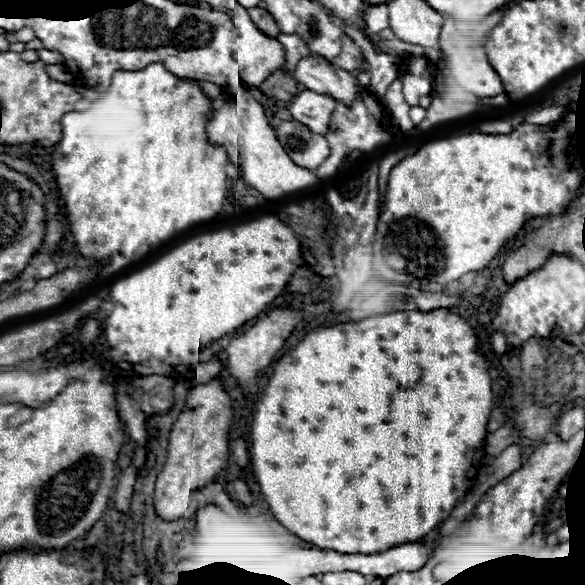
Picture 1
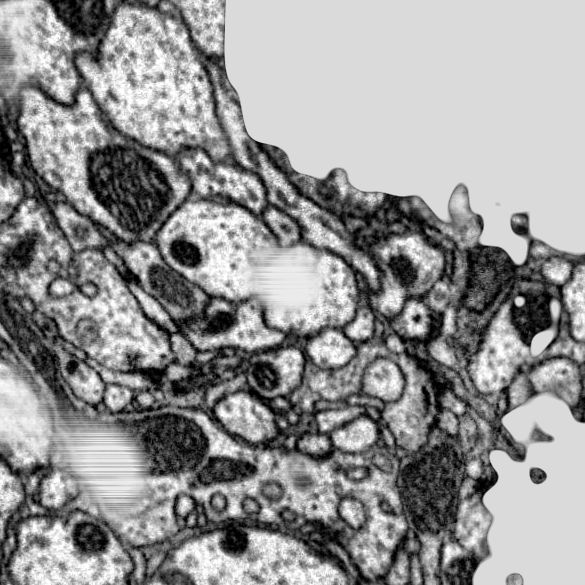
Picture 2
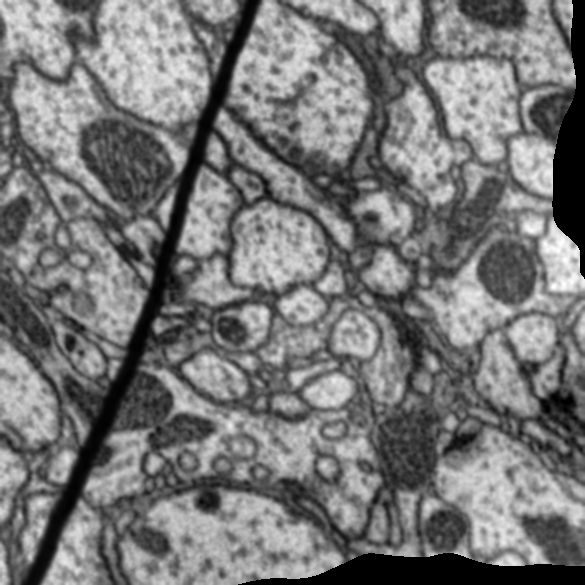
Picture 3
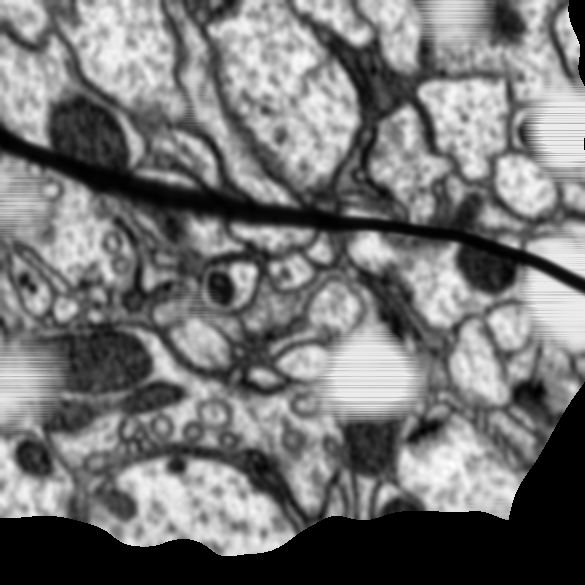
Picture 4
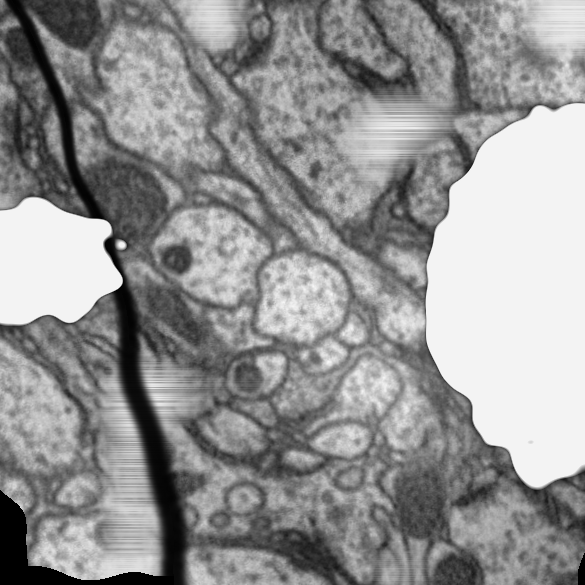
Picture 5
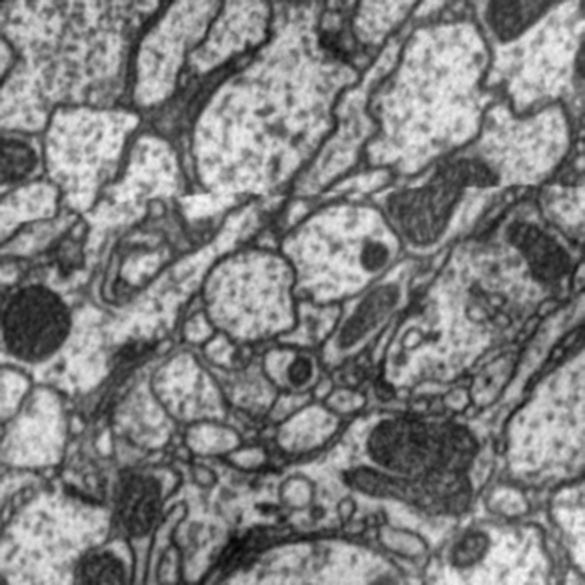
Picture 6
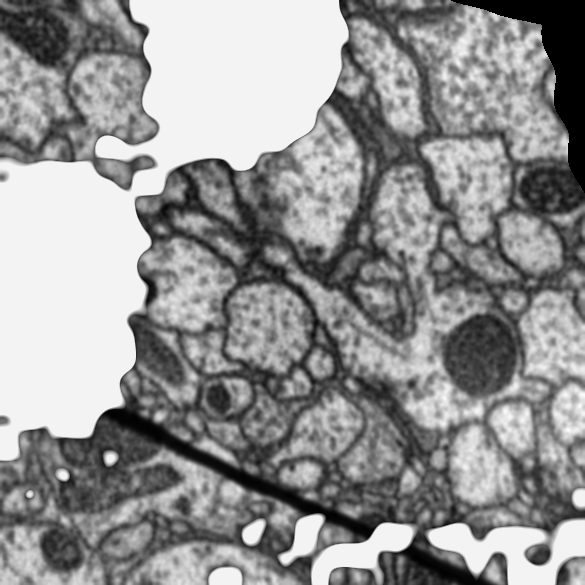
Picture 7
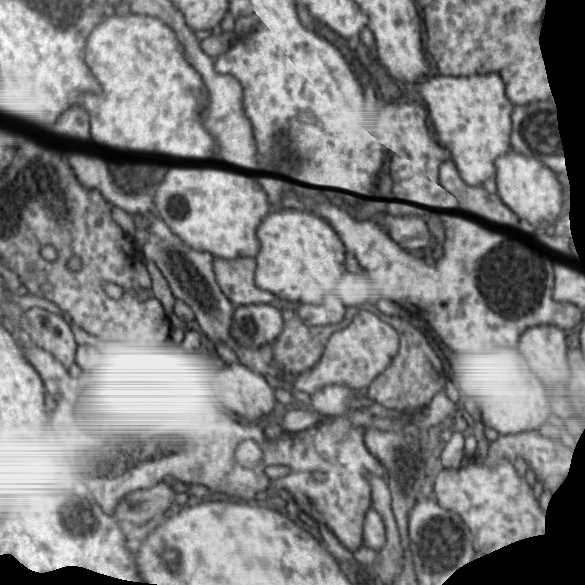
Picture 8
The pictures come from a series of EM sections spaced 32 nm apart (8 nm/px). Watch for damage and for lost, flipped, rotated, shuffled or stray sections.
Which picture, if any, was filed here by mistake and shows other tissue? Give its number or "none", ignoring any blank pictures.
1

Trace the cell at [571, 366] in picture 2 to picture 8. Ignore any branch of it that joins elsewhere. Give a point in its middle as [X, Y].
[547, 349]

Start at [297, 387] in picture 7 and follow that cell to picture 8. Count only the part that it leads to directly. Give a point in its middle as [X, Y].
[333, 310]

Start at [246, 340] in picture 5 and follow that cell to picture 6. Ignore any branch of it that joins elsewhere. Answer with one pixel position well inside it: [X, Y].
[314, 323]

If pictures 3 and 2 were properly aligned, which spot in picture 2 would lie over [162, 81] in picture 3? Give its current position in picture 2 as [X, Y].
[167, 109]

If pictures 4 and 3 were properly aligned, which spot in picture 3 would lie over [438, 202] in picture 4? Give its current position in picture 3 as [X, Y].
[458, 188]

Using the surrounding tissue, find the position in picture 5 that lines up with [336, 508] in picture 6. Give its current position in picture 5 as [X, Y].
[198, 517]

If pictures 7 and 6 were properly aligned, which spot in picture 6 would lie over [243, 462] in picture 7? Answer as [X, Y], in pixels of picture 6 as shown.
[272, 429]

